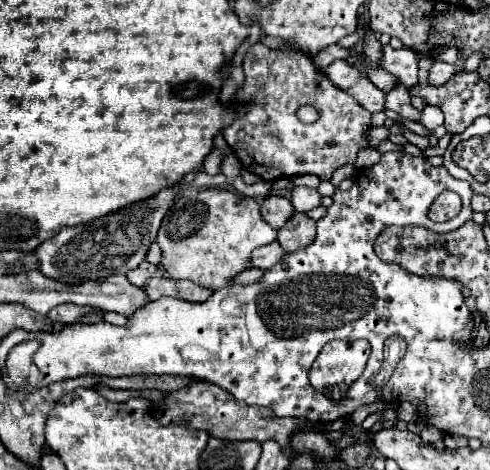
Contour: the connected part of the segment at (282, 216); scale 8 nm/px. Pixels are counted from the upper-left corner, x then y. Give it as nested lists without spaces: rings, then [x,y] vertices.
[[[268,196],[262,202],[262,216],[266,218],[266,222],[270,226],[274,226],[276,230],[284,228],[288,224],[288,220],[294,214],[294,206],[288,198],[282,196]]]

